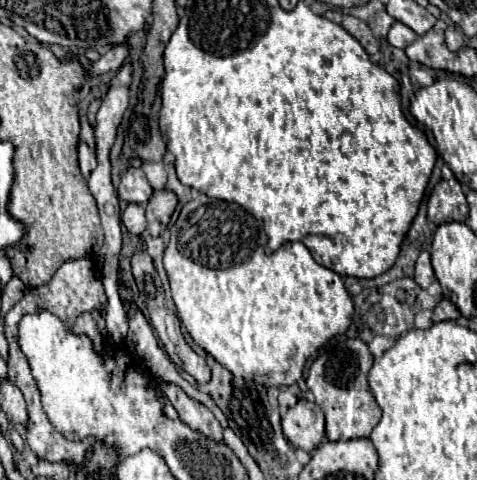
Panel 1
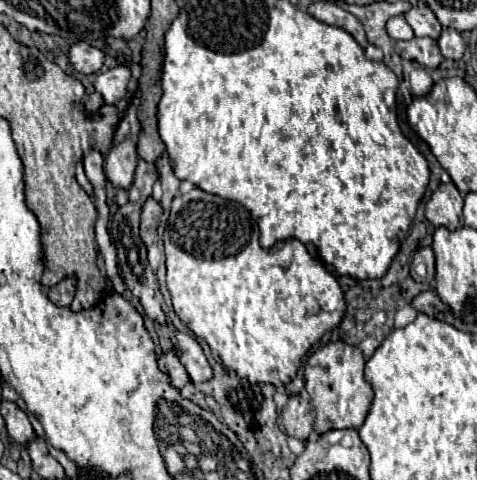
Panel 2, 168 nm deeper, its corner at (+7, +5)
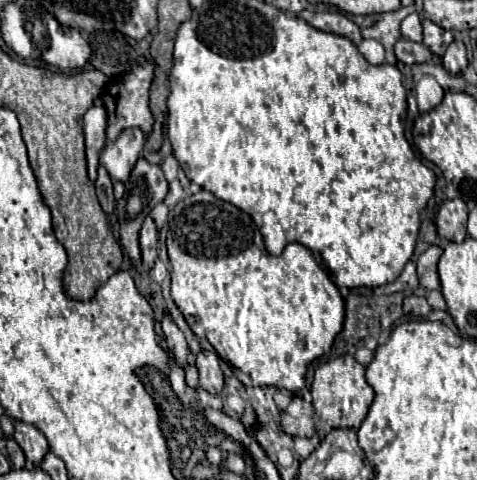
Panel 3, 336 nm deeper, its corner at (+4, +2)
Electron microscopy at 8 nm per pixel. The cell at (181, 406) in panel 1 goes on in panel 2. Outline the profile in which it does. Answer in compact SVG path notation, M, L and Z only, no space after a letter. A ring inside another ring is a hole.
M171 348L167 354L159 356L159 368L171 376L171 382L173 382L173 386L177 386L177 388L181 388L181 386L185 386L185 384L189 382L187 370L185 370L185 366L179 362L179 356L177 356L175 348Z

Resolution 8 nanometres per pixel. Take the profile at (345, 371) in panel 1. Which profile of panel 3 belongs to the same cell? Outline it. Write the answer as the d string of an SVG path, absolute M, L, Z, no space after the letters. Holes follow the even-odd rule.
M340 355L316 367L312 381L312 397L316 409L318 435L326 435L330 429L360 429L374 401L374 389L366 383L366 367L360 365L352 355Z

